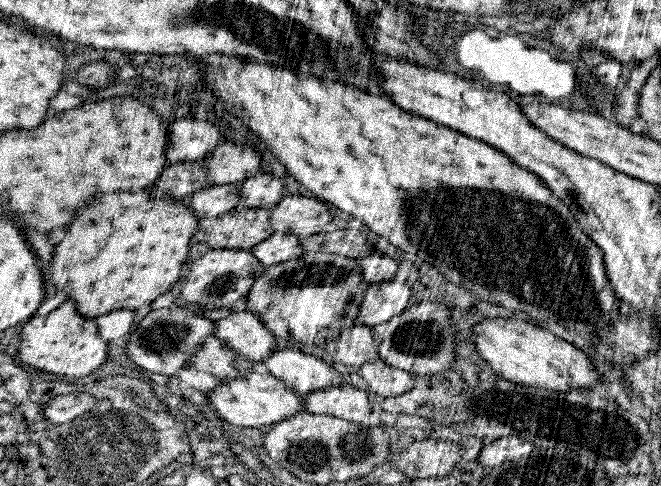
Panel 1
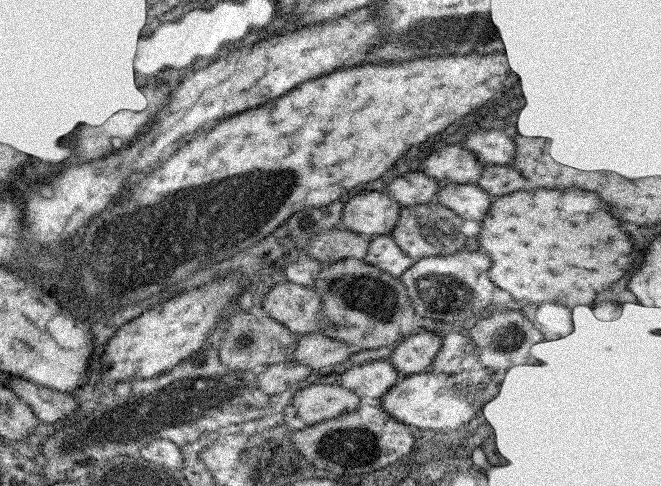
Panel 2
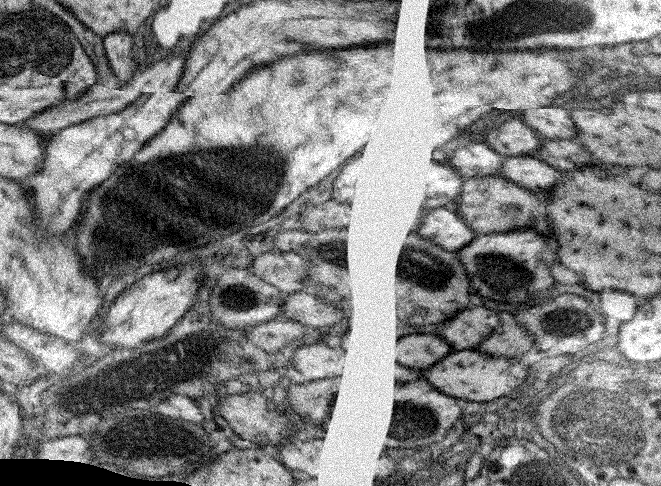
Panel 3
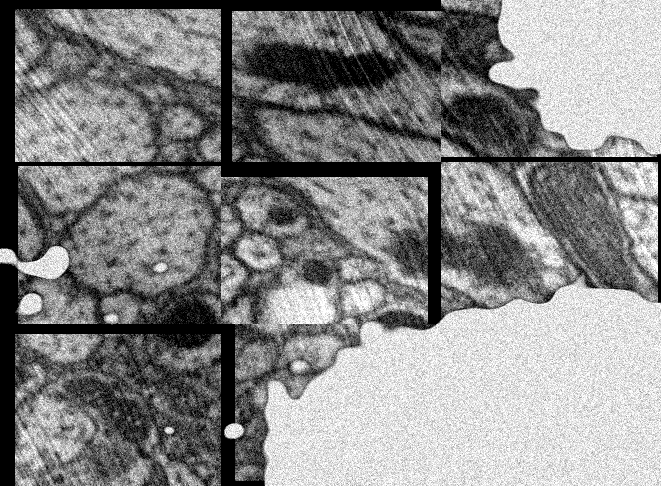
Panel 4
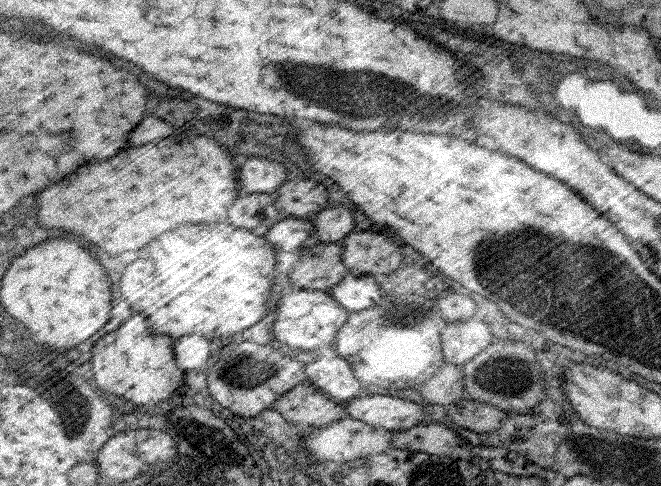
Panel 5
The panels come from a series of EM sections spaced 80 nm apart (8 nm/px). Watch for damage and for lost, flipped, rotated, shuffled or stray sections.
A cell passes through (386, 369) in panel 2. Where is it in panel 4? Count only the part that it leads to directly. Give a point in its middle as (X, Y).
(327, 353)

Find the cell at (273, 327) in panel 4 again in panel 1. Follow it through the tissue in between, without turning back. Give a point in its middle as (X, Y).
(245, 332)

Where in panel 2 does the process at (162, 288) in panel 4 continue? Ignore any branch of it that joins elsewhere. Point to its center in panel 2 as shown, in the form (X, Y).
(544, 247)

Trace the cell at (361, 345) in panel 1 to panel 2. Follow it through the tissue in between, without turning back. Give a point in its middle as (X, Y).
(314, 351)

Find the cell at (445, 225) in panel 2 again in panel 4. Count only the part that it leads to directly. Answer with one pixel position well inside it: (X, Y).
(222, 225)

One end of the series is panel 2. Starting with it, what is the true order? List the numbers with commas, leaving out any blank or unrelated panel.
2, 3, 1, 5, 4

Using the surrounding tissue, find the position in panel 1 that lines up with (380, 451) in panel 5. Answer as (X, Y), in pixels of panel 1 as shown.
(307, 415)

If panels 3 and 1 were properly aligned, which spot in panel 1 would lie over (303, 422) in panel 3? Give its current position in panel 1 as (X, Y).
(360, 467)

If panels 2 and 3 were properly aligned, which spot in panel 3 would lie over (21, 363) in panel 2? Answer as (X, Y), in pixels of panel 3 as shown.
(44, 319)

